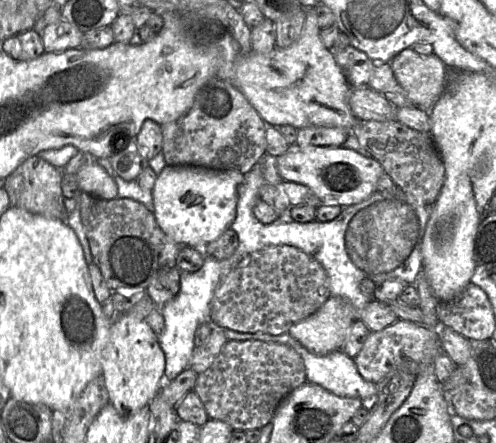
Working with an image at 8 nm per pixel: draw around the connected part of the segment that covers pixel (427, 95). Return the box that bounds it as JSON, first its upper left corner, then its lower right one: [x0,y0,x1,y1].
[389,47,445,111]

